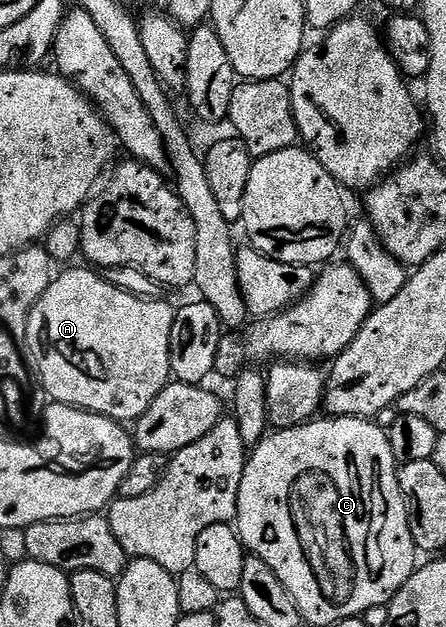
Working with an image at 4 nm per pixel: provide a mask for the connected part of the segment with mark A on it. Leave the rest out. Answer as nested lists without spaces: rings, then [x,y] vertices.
[[[77,266],[66,267],[66,272],[58,271],[30,310],[23,348],[31,371],[50,401],[118,422],[136,422],[171,380],[169,343],[174,305],[169,305],[165,298],[133,296],[119,290],[92,267],[73,267]]]

